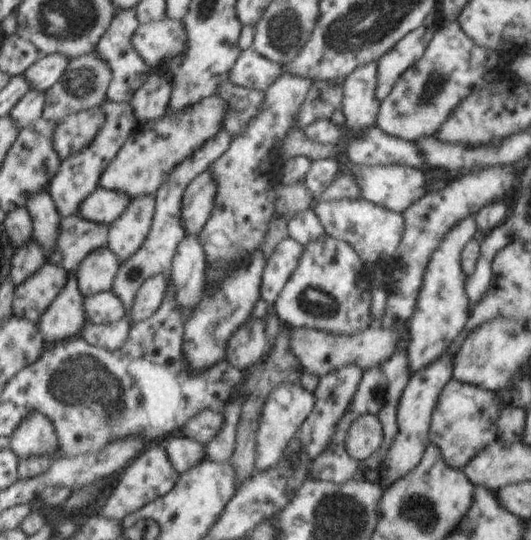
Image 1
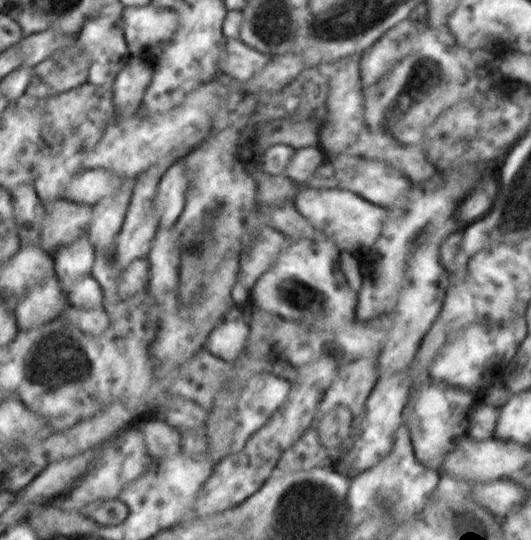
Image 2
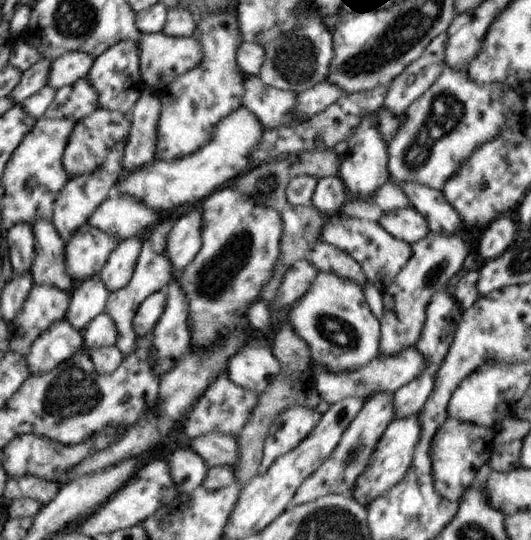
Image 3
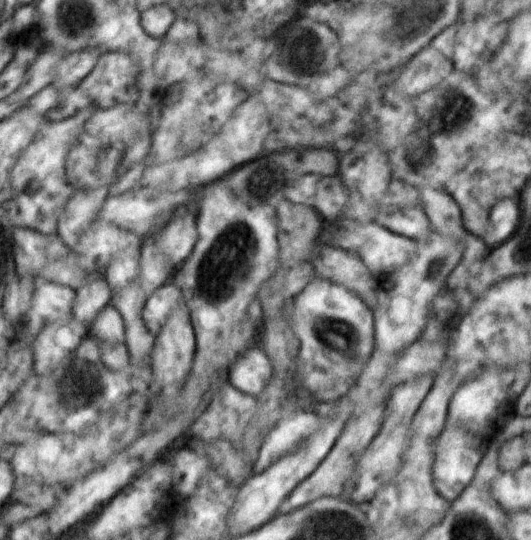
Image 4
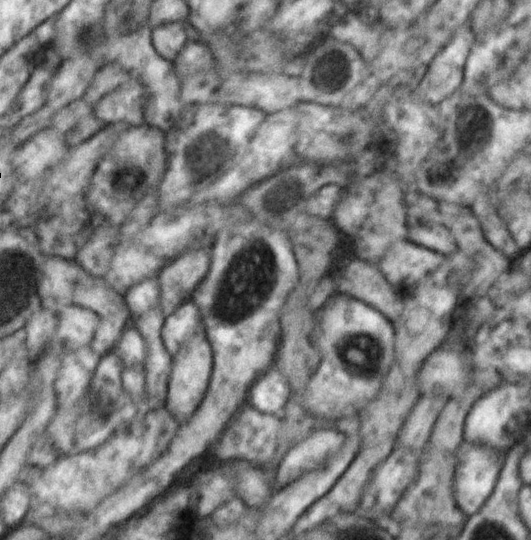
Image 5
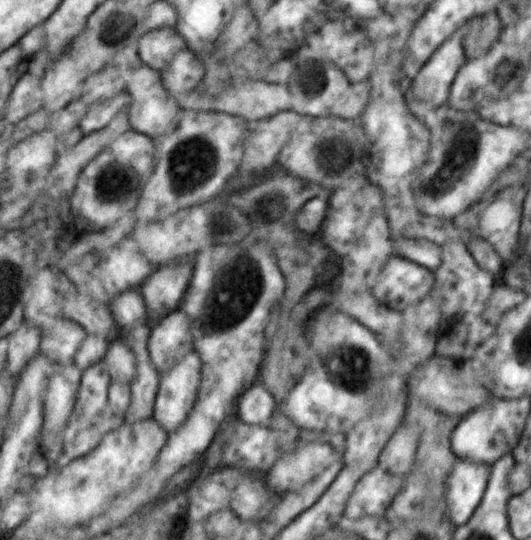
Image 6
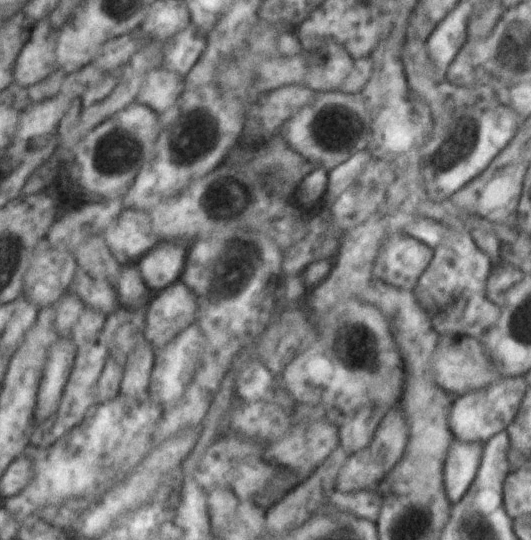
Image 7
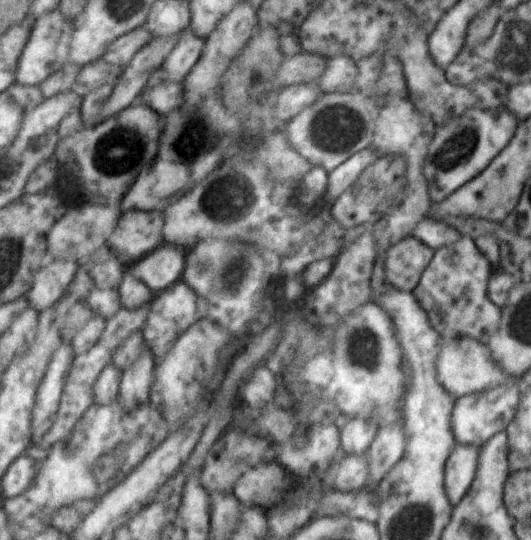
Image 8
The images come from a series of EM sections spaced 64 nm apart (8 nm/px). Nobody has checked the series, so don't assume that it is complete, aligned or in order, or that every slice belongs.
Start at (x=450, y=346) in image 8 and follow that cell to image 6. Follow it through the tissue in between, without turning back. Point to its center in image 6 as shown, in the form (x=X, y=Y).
(x=458, y=392)

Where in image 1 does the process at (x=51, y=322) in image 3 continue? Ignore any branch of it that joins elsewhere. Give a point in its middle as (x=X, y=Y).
(x=32, y=299)

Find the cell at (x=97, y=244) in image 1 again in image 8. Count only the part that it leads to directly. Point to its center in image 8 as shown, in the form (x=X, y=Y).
(x=137, y=235)

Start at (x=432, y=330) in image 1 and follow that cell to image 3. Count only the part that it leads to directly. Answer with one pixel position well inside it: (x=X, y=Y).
(x=443, y=316)

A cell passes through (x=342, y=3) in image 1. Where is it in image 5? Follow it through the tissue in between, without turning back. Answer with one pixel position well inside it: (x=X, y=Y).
(x=400, y=51)

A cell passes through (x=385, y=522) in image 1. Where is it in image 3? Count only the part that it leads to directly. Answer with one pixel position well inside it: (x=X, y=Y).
(x=505, y=323)

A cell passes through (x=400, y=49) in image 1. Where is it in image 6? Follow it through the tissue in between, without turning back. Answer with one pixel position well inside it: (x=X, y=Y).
(x=437, y=75)

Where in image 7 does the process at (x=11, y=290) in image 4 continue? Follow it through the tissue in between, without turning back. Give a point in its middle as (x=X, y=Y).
(x=16, y=332)

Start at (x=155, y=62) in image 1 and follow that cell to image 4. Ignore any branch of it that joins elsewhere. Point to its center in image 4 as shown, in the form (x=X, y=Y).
(x=175, y=64)

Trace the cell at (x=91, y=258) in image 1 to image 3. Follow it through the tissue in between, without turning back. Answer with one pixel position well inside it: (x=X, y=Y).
(x=89, y=299)

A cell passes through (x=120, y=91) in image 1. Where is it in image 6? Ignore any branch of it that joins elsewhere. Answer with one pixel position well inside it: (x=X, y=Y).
(x=101, y=115)

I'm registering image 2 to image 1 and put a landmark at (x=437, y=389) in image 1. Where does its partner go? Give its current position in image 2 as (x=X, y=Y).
(x=409, y=382)

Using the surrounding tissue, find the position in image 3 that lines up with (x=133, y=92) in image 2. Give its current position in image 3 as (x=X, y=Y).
(x=149, y=122)

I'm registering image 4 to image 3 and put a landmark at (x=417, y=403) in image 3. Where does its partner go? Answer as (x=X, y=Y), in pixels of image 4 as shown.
(x=415, y=400)

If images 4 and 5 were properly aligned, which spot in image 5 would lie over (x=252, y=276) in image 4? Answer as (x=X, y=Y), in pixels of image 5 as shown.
(x=270, y=293)

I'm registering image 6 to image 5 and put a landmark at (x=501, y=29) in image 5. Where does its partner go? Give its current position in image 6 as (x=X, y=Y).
(x=491, y=46)

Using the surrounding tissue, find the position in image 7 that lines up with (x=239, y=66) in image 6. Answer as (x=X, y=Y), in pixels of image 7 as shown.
(x=241, y=39)

